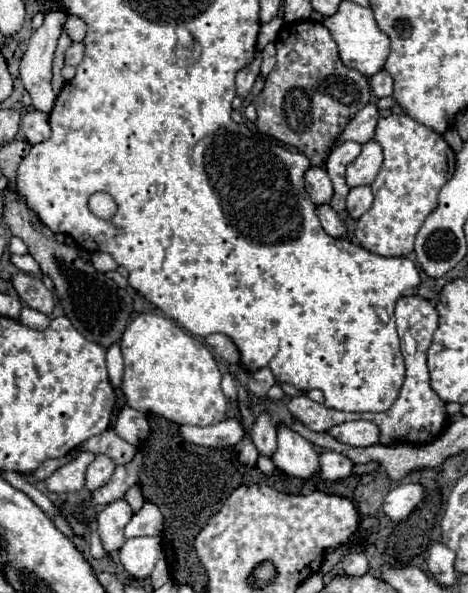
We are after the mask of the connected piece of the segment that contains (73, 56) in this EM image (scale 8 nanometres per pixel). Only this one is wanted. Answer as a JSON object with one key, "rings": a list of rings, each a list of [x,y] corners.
{"rings":[[[81,42],[79,44],[71,44],[67,48],[67,52],[65,52],[65,64],[77,66],[81,60],[83,60],[83,44]]]}

